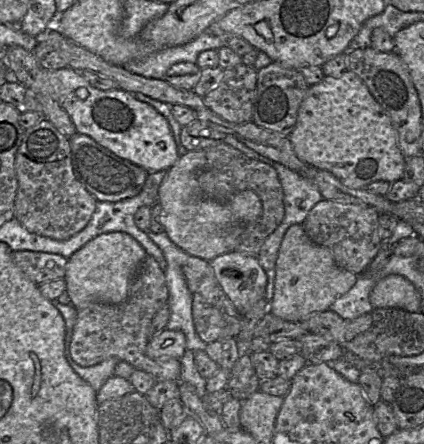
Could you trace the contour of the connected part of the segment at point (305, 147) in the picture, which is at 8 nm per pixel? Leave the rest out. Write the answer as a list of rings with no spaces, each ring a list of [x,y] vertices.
[[[349,70],[338,76],[325,76],[321,82],[309,86],[288,139],[300,160],[309,166],[329,171],[349,188],[366,189],[376,181],[392,184],[404,175],[406,158],[399,147],[398,135],[390,117],[371,95],[362,79]]]

